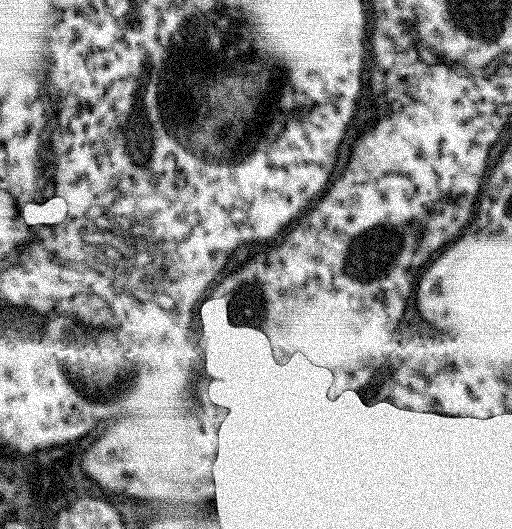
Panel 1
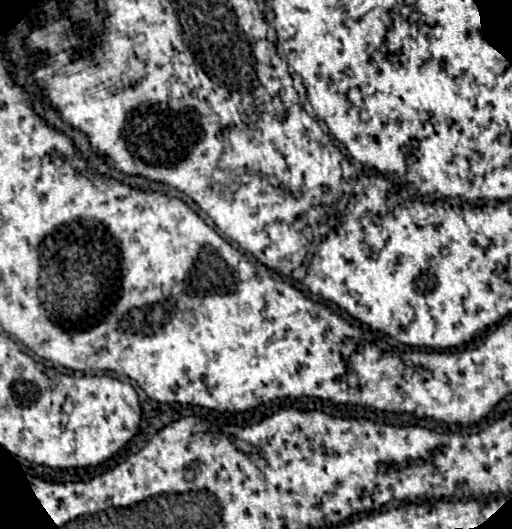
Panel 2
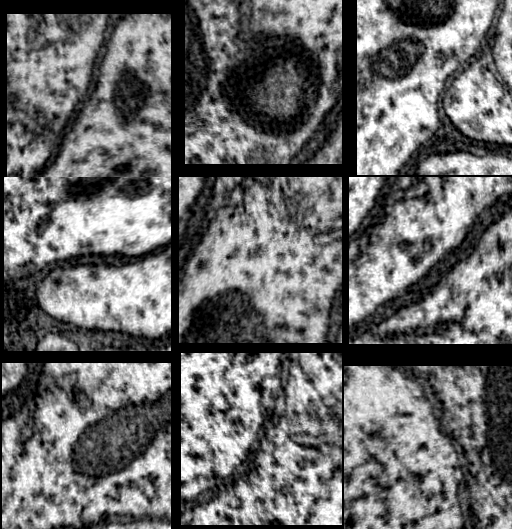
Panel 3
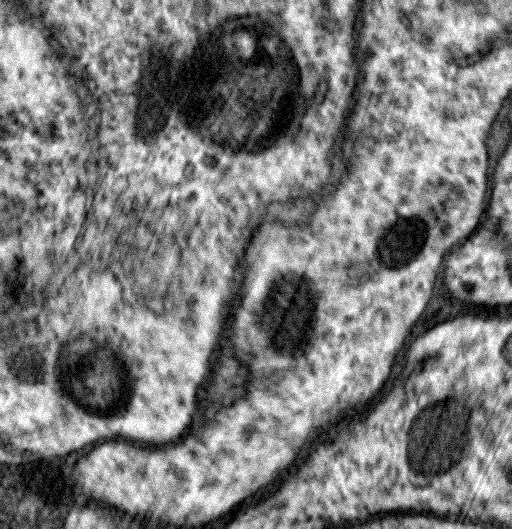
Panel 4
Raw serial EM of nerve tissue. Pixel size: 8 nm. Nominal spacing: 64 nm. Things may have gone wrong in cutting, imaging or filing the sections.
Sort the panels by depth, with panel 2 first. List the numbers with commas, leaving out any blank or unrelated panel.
2, 3, 4, 1

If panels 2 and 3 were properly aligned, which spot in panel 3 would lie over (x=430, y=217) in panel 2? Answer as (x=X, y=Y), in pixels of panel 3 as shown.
(x=261, y=492)

